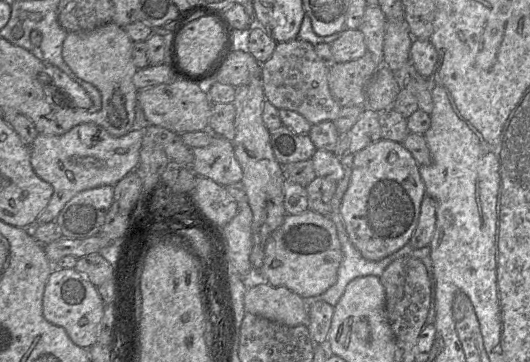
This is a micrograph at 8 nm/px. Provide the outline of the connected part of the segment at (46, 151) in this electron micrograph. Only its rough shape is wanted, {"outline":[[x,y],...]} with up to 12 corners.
{"outline":[[94,123],[39,133],[34,172],[53,194],[36,224],[77,193],[114,186],[139,164],[144,129]]}

